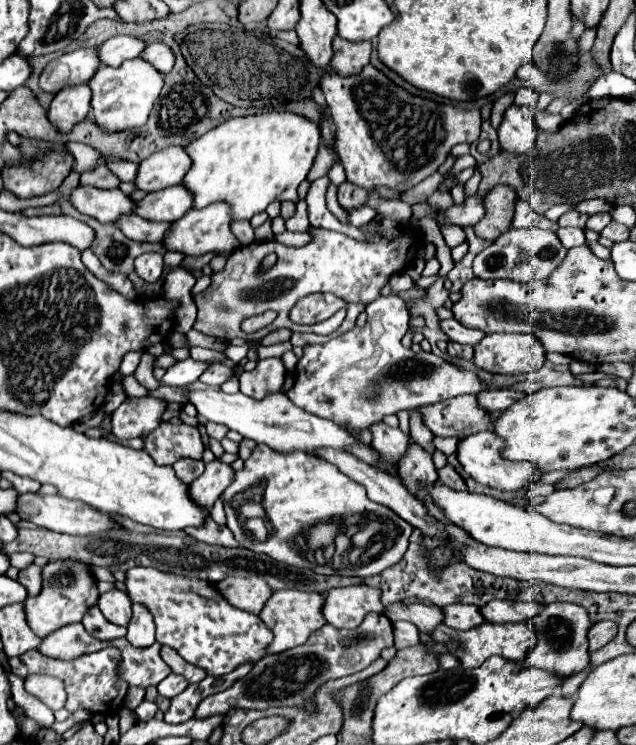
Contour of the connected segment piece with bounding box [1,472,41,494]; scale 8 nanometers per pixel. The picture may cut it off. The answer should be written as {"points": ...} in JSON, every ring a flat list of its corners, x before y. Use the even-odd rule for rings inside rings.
{"points":[[1,472,1,476,3,478,7,478,11,484,13,484,13,488,17,490,17,492,21,492,21,494,25,494,25,492,37,492,39,490,39,482,35,482,35,480,27,480,27,478,21,478,21,476,17,476,17,474,13,474,13,472]]}

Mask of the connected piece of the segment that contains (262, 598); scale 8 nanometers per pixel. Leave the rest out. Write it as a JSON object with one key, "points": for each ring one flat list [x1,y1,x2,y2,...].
{"points":[[225,578,215,584,217,592,235,608,259,614,273,590,261,578]]}

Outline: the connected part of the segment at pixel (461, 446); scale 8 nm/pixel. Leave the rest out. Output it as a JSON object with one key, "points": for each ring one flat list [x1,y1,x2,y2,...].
{"points":[[477,432,477,434,471,434,465,440,461,440,457,444,457,458,463,464,465,472,473,480,477,480,479,484,491,486,495,490,515,492,515,490,521,490,521,488,531,488,535,484,533,480,537,480,537,478,541,478,545,474,539,468,535,470,533,464,529,464,529,462,505,460,501,456,501,440,497,440,497,436,493,436,493,432]]}

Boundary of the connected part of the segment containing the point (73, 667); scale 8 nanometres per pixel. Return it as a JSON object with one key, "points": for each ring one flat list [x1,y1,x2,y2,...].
{"points":[[115,648,93,652,79,656,77,660,51,660,49,656,41,656,37,650,29,650,17,658,9,658,11,672,19,678,33,676,33,674,47,674,55,676,65,682,65,692,67,692,67,710,91,710,93,714,113,714,123,706,125,694,129,684,117,678,117,662,119,662,119,652]]}

